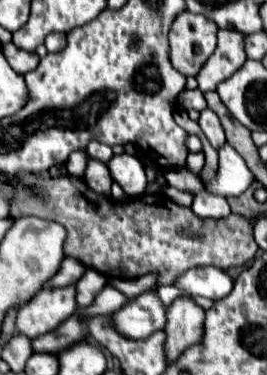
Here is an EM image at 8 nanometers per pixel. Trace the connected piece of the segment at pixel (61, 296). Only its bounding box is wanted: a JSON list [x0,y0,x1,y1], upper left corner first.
[16,288,76,338]

